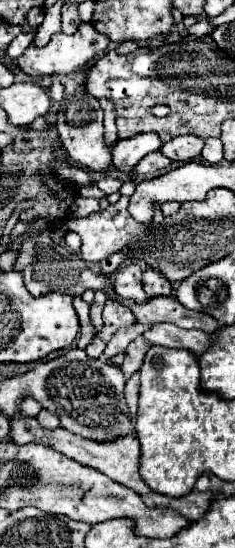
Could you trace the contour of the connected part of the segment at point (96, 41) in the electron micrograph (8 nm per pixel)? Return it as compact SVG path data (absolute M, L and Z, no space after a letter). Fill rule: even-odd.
M82 22L78 26L78 30L74 34L54 34L52 40L44 46L44 48L34 48L30 46L20 58L18 58L18 66L22 72L26 72L28 76L66 76L78 70L84 70L88 62L92 62L94 58L98 58L98 54L106 54L108 50L108 38L104 38L104 34L96 34L96 30L92 30L92 26L88 22Z

